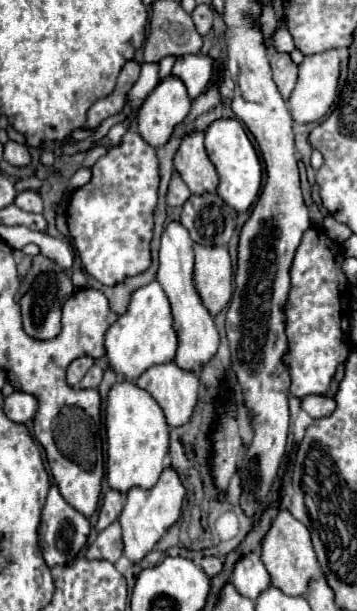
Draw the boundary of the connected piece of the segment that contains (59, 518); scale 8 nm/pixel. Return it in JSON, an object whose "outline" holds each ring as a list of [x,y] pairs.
{"outline":[[[51,486],[47,502],[43,506],[43,516],[41,516],[41,524],[39,524],[39,546],[43,550],[43,558],[47,562],[49,568],[53,566],[65,566],[69,562],[73,562],[79,554],[79,550],[87,544],[89,538],[89,520],[79,514],[79,510],[75,510],[71,504],[65,502],[65,498],[59,494],[57,486]]]}

